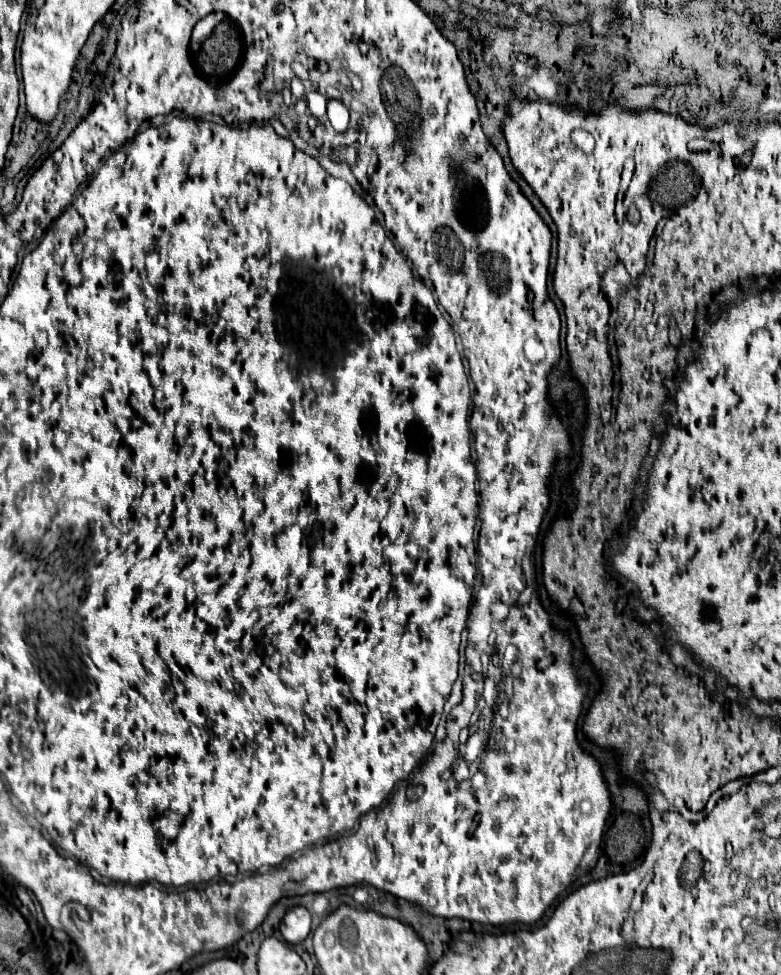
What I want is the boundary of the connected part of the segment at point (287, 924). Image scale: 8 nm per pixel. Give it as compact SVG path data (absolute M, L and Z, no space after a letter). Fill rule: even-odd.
M292 906L280 922L280 932L288 944L298 944L306 940L306 936L310 934L310 926L310 912L304 906Z

